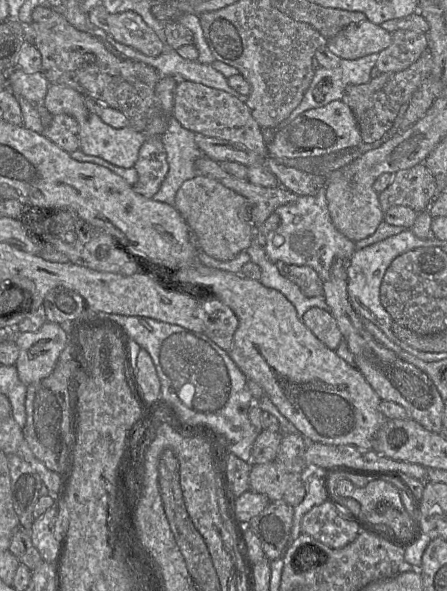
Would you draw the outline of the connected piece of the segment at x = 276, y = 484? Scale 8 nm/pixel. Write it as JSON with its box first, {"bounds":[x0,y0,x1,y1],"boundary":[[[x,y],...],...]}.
{"bounds":[249,460,306,507],"boundary":[[[276,460],[251,464],[249,485],[252,491],[265,495],[270,502],[284,502],[293,507],[306,494],[301,474],[285,470]]]}

